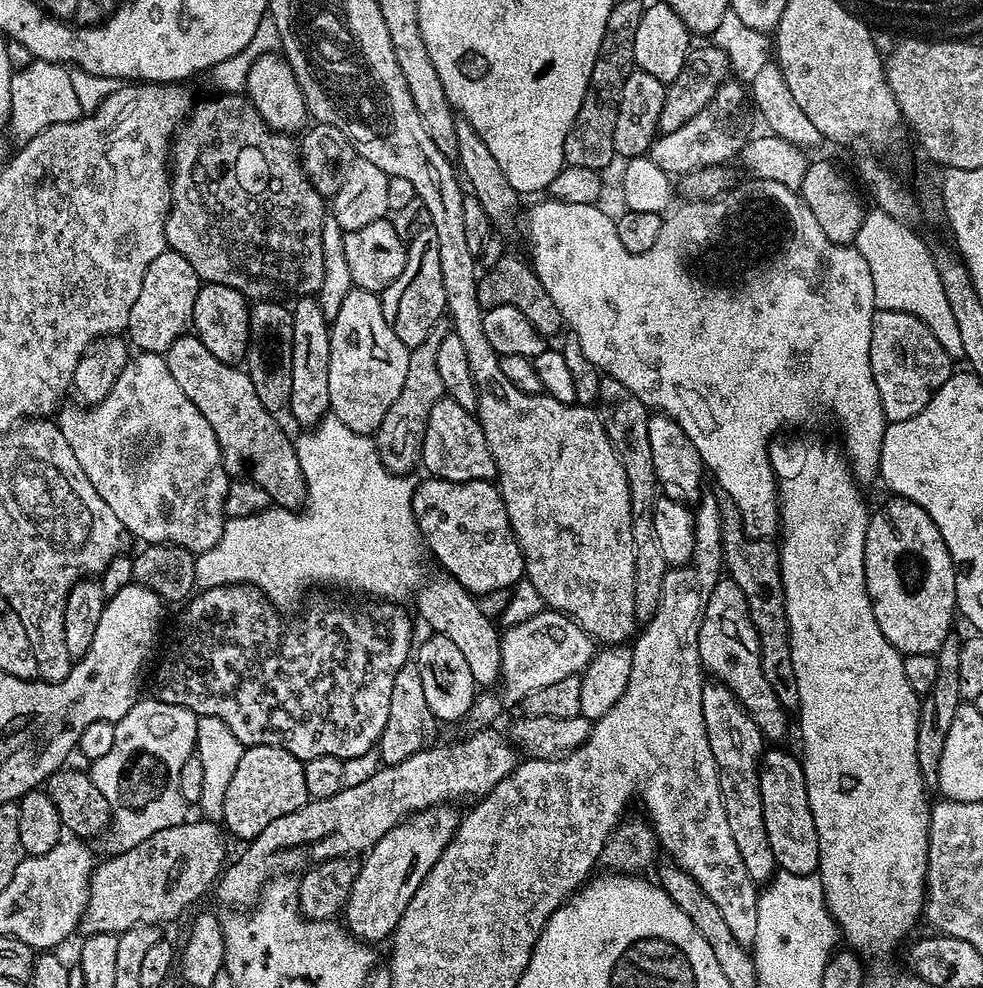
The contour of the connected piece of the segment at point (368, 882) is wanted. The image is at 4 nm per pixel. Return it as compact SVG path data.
M437 804L435 808L413 812L401 820L398 826L394 826L394 830L387 832L373 848L368 849L360 860L360 869L354 878L350 898L345 902L342 913L343 923L356 939L373 942L372 940L387 941L391 937L406 906L410 906L410 898L414 898L418 886L426 878L426 874L430 874L434 862L442 858L442 850L446 850L446 846L454 838L456 827L462 819L461 813L456 813L454 809L452 804Z

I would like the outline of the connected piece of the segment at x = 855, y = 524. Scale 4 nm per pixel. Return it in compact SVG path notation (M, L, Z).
M804 436L801 440L788 440L785 444L773 443L768 449L768 461L772 463L772 471L778 481L778 511L780 527L778 551L780 554L780 577L784 591L784 605L788 619L788 641L790 642L790 658L794 666L794 678L798 686L800 706L800 744L804 747L802 763L806 790L810 798L810 810L814 814L814 826L818 830L818 850L820 851L820 867L818 875L824 887L824 897L828 913L836 921L839 935L849 949L855 950L861 957L884 956L891 948L896 948L912 932L916 923L921 923L924 910L924 893L926 870L928 869L928 827L930 826L929 789L926 787L920 767L918 766L918 722L920 721L921 697L910 690L910 682L906 682L904 656L878 630L878 622L874 618L874 610L870 602L870 594L866 590L866 574L864 573L864 535L868 529L870 508L864 505L860 497L861 485L852 475L852 469L843 453L827 448L820 440L811 440Z

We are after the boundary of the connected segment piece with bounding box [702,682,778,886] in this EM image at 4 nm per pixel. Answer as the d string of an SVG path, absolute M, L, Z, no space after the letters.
M719 682L705 683L702 690L702 718L706 722L706 738L718 770L722 806L726 810L730 835L734 838L734 846L738 846L746 874L750 874L753 884L763 886L778 871L762 818L760 758L766 748L766 737L752 721L748 711L740 705L738 698L734 698L732 691Z

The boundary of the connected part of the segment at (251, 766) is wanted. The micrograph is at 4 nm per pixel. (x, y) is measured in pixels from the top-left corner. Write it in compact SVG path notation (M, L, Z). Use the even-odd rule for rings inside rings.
M269 744L248 746L245 747L242 758L234 770L234 778L230 778L222 824L241 842L247 842L262 834L262 830L266 830L266 826L270 826L274 818L282 818L282 814L290 814L298 810L308 803L309 799L303 760L294 758L294 754L278 746Z

